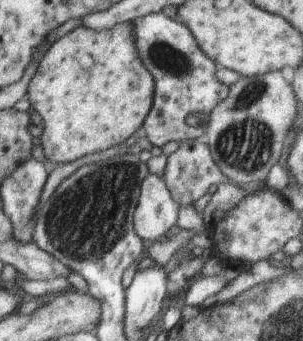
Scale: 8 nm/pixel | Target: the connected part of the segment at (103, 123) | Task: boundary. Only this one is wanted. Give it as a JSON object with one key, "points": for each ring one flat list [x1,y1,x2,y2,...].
{"points":[[125,22,103,32,83,24,55,41,32,78,27,93,32,110,36,110,44,119,42,141,50,160,59,165,83,160,83,156,107,152,109,148,123,145,131,136,143,132,144,124,153,110,158,88,154,73,143,62,135,40,138,40,135,22]]}

